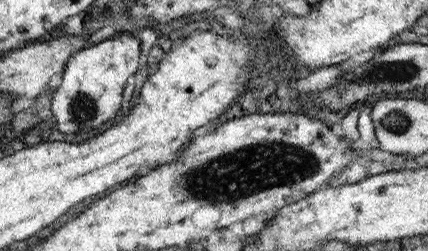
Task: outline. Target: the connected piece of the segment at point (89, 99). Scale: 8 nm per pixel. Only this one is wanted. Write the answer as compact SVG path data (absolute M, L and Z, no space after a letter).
M119 33L118 37L91 43L67 59L60 85L50 100L51 113L60 133L72 136L80 131L87 132L116 115L121 106L126 79L138 73L138 68L144 63L139 47L139 41L134 35Z

